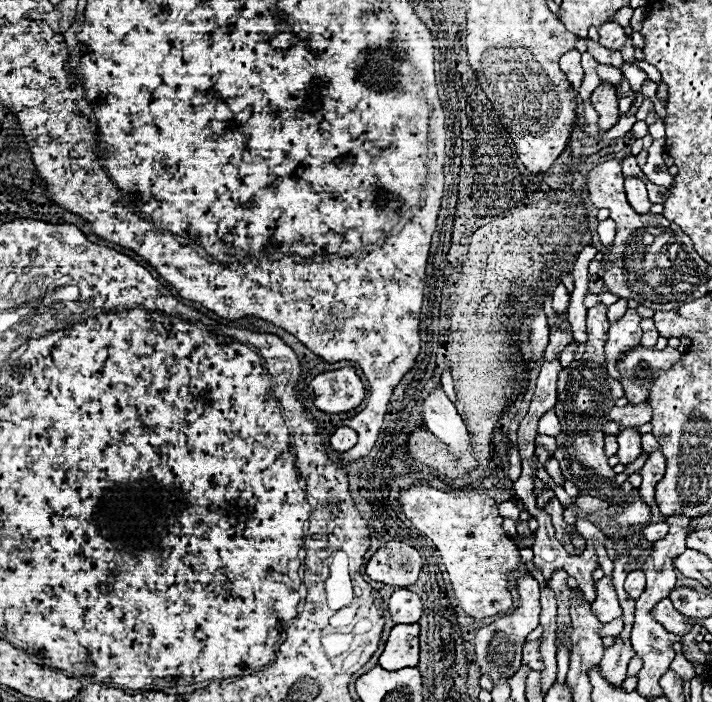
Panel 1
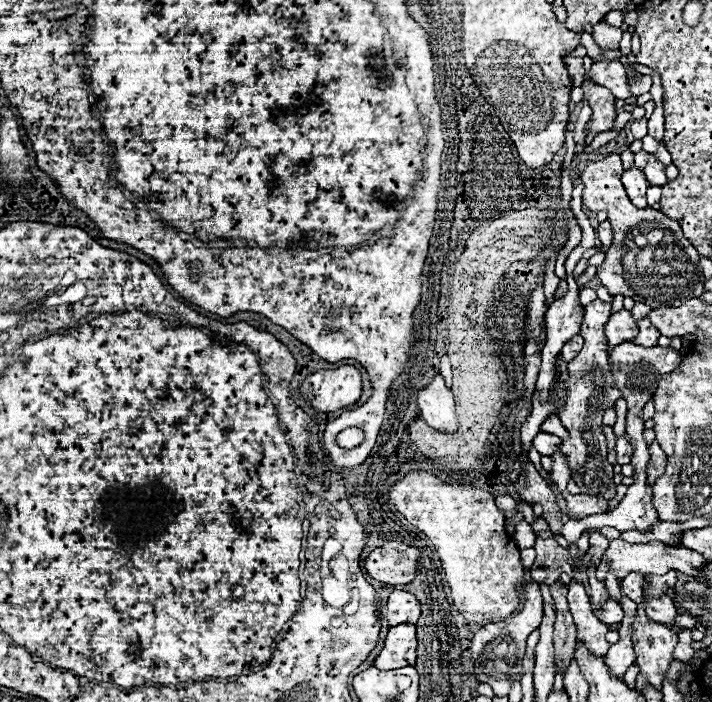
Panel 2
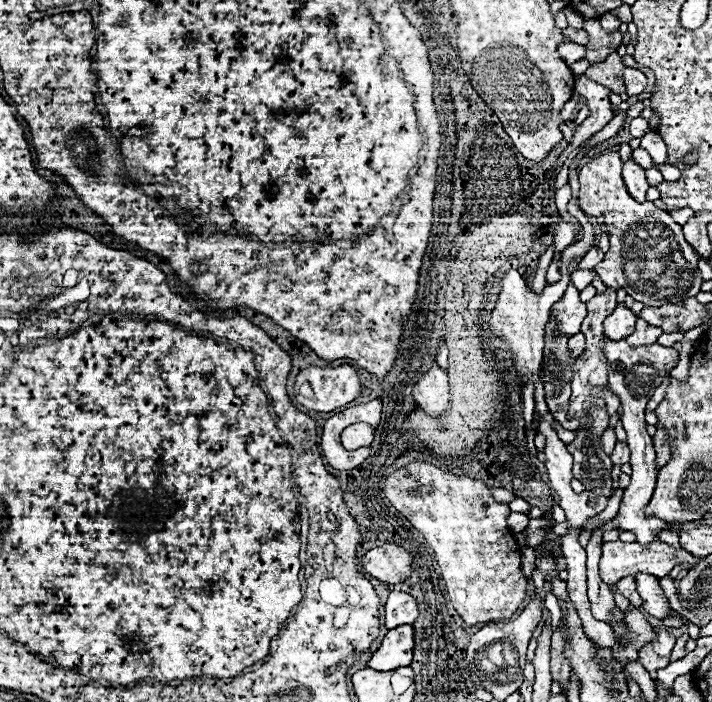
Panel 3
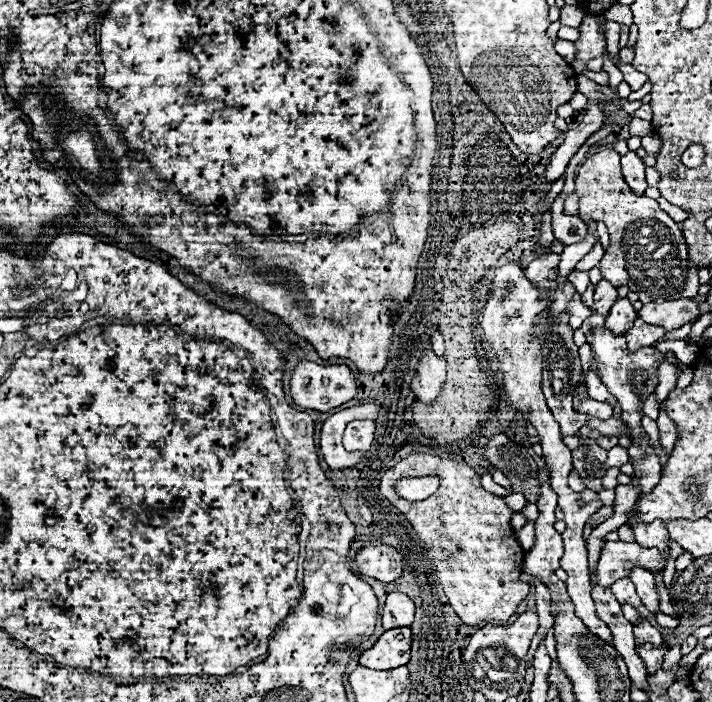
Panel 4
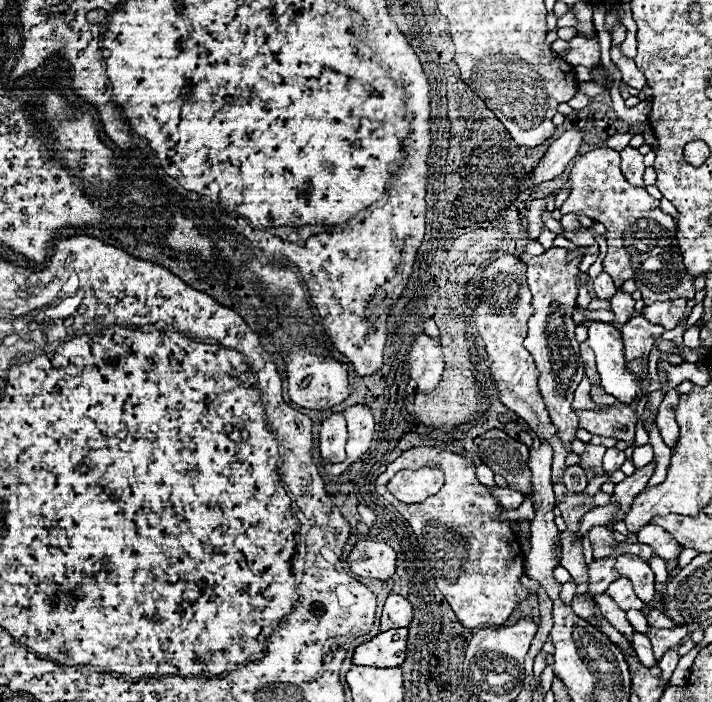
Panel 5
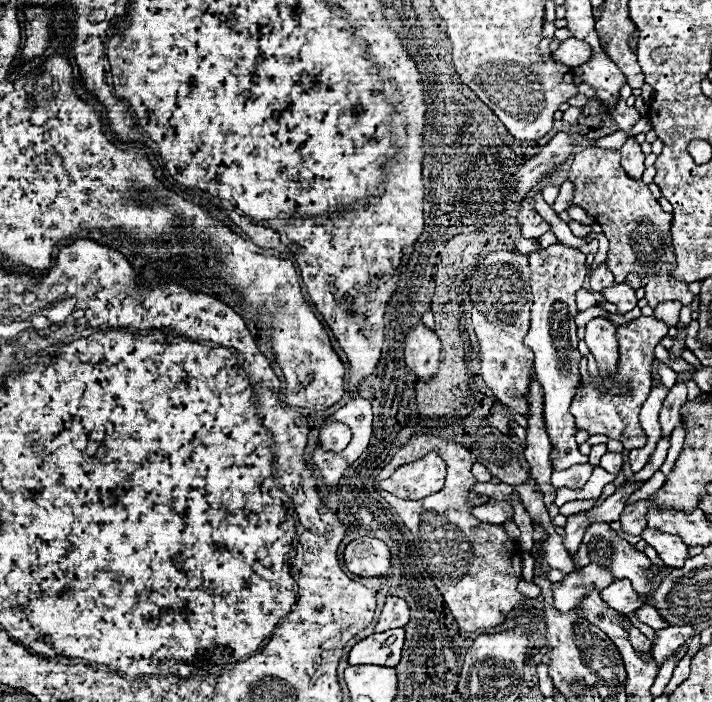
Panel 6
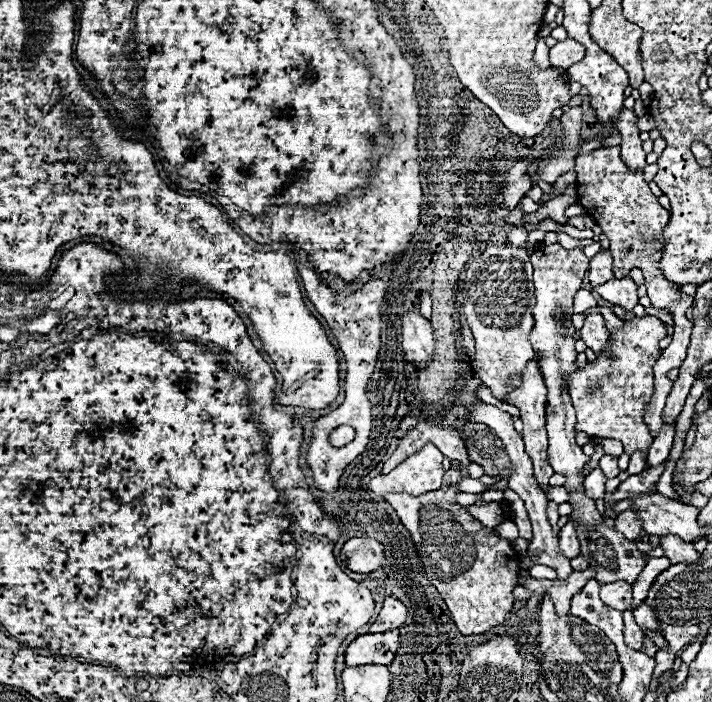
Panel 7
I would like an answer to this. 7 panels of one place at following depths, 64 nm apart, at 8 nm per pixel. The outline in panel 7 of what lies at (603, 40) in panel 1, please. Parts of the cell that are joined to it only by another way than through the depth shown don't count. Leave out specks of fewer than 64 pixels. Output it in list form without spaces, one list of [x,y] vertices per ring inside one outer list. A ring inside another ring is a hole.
[[[566,38],[564,42],[558,42],[554,48],[550,48],[550,64],[560,68],[570,68],[572,64],[584,60],[584,56],[586,48],[572,38]]]

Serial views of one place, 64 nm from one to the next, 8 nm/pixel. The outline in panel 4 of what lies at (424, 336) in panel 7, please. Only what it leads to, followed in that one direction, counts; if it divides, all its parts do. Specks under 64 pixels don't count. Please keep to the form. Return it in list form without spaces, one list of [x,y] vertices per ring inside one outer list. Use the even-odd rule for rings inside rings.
[[[432,350],[420,360],[416,376],[412,380],[412,392],[416,400],[424,404],[436,404],[446,382],[446,360],[438,358]]]

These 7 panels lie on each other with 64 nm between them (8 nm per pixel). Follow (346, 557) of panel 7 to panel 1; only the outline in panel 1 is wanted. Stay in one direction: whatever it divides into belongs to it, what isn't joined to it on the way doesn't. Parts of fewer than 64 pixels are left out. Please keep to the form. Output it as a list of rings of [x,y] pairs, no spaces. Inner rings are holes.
[[[386,542],[366,564],[366,574],[394,588],[408,588],[418,580],[422,560],[416,548],[404,542]]]

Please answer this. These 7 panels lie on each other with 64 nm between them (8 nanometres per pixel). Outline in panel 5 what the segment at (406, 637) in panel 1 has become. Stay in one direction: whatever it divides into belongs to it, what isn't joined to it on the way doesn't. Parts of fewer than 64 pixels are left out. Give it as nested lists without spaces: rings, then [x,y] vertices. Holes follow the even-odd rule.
[[[392,628],[380,632],[372,642],[362,644],[354,652],[354,664],[368,664],[372,668],[396,668],[406,660],[408,628]]]

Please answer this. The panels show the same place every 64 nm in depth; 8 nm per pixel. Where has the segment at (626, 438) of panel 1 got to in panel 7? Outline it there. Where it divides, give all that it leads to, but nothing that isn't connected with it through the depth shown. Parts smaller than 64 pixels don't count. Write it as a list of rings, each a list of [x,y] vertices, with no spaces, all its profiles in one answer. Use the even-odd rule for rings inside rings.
[[[604,454],[604,456],[600,458],[600,464],[598,464],[598,466],[600,466],[602,472],[606,474],[606,478],[616,478],[616,476],[620,474],[618,458],[616,458],[616,456],[608,456],[608,454]]]

